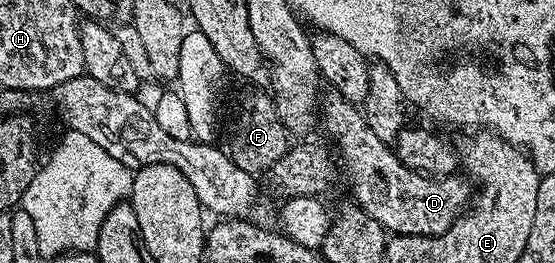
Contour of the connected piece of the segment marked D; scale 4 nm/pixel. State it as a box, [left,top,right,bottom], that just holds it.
[325,97,473,236]

